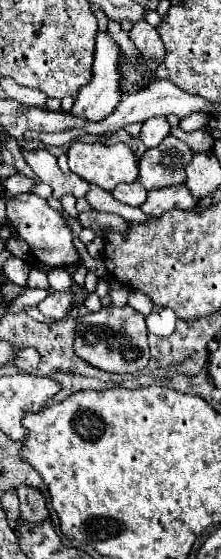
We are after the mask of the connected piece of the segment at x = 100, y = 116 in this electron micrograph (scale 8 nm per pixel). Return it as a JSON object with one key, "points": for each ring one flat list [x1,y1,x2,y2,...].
{"points":[[99,33,97,35,97,45,95,45,95,61,93,61,93,79,83,85,79,89,79,95,69,111,69,115,73,117,81,117,85,121,103,121,107,115,111,115,111,111,117,107,119,99,123,97,121,89,119,89,119,69,117,69,117,63,119,63,119,55,121,55,121,49,119,45,111,39,109,33]]}

